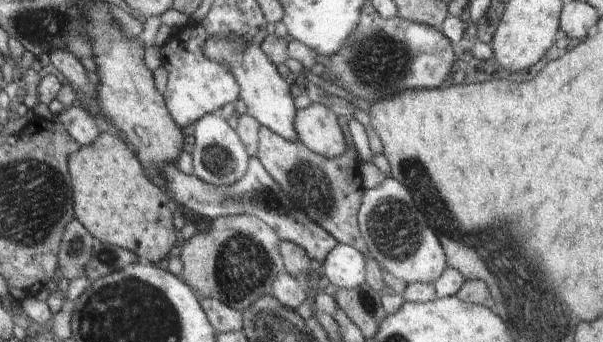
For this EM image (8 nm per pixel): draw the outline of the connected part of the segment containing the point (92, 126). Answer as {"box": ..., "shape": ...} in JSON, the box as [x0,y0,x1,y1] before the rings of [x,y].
{"box":[30,102,101,146],"shape":[[[38,102],[30,115],[36,118],[42,117],[49,121],[60,121],[80,146],[92,144],[101,134],[98,131],[94,114],[88,112],[84,107],[70,106],[59,114],[54,114],[49,110],[47,104]]]}

